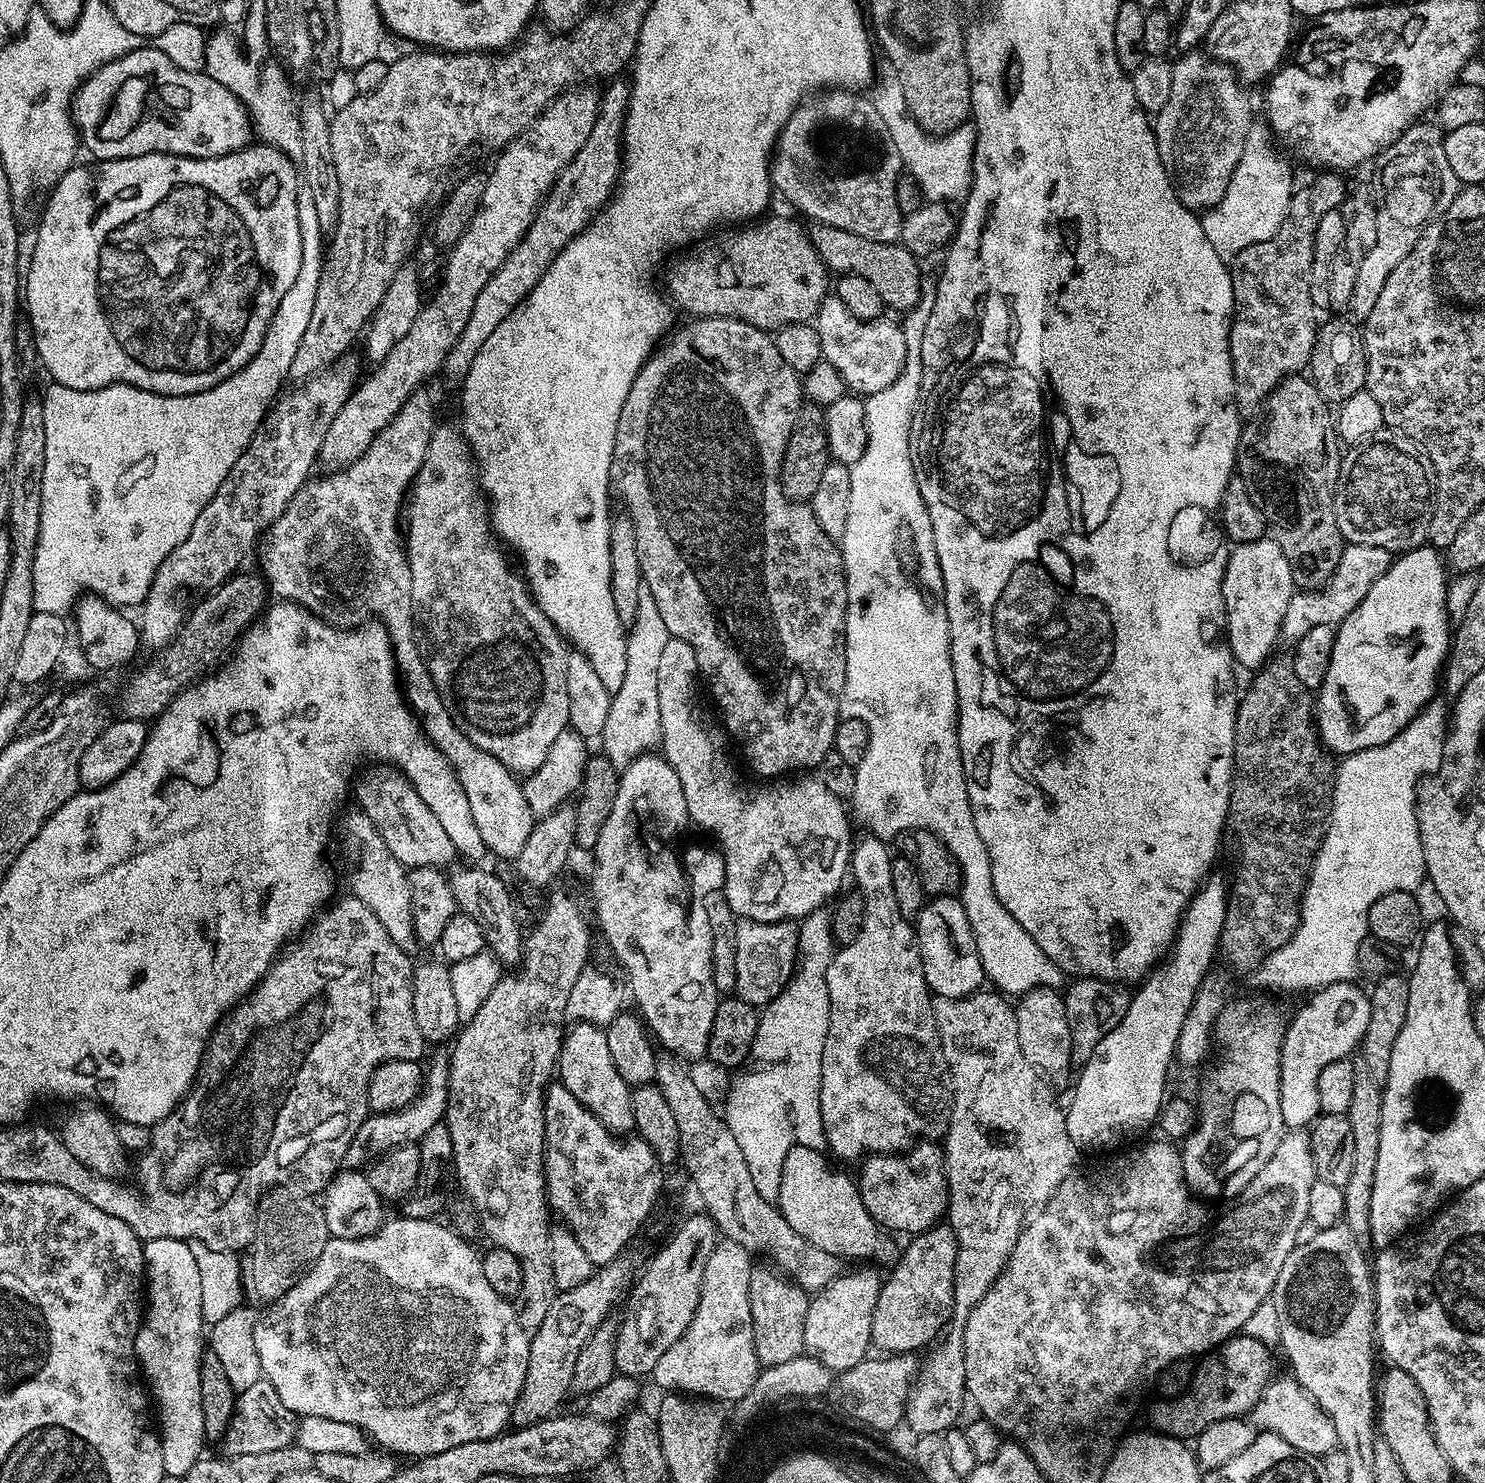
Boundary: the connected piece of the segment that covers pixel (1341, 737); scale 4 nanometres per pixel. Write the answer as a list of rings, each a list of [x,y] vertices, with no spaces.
[[[1431,546],[1412,548],[1397,555],[1386,574],[1370,586],[1370,594],[1366,594],[1366,598],[1362,598],[1358,607],[1336,628],[1334,654],[1330,654],[1326,678],[1314,700],[1314,723],[1324,747],[1337,757],[1390,742],[1390,738],[1397,736],[1437,695],[1438,681],[1450,647],[1450,580],[1448,576],[1444,577],[1444,570],[1446,564],[1441,553]]]

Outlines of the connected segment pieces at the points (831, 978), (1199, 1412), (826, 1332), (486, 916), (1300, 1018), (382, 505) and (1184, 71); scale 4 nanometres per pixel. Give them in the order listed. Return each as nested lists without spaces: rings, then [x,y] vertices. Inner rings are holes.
[[[864,834],[864,837],[857,839],[852,846],[852,859],[850,861],[850,876],[851,879],[856,879],[854,884],[855,891],[860,892],[862,898],[865,900],[865,922],[862,923],[862,930],[858,933],[858,938],[854,942],[843,945],[837,951],[836,956],[830,962],[830,970],[826,970],[826,986],[830,990],[830,1026],[828,1027],[828,1033],[826,1034],[826,1046],[822,1050],[822,1082],[820,1083],[820,1109],[822,1110],[822,1122],[824,1123],[824,1133],[826,1134],[827,1140],[827,1151],[831,1153],[837,1161],[840,1160],[852,1160],[855,1156],[863,1157],[865,1154],[900,1154],[905,1150],[912,1147],[913,1143],[919,1141],[921,1138],[940,1138],[943,1137],[947,1126],[948,1117],[950,1115],[950,1084],[948,1074],[948,1063],[944,1057],[944,1051],[940,1045],[940,1035],[936,1029],[936,1015],[932,1013],[932,1005],[934,1003],[934,997],[928,990],[928,983],[926,978],[922,974],[922,958],[920,957],[920,951],[916,945],[916,933],[913,925],[906,918],[902,918],[902,914],[898,910],[898,902],[894,902],[894,878],[892,877],[892,861],[894,859],[893,853],[888,853],[888,848],[883,839],[879,836],[873,836],[871,834]]]
[[[1237,1334],[1231,1340],[1225,1340],[1223,1344],[1207,1353],[1199,1361],[1201,1362],[1200,1368],[1198,1364],[1193,1371],[1191,1384],[1180,1393],[1178,1398],[1164,1398],[1161,1399],[1161,1404],[1153,1406],[1151,1427],[1165,1436],[1195,1438],[1202,1430],[1206,1430],[1206,1426],[1223,1420],[1247,1417],[1252,1407],[1262,1398],[1266,1386],[1274,1379],[1272,1351],[1269,1345],[1247,1334]]]
[[[862,1267],[866,1268],[856,1268],[853,1272],[845,1271],[834,1277],[808,1301],[804,1352],[822,1362],[822,1366],[831,1368],[836,1374],[849,1372],[870,1352],[874,1306],[878,1302],[882,1276],[881,1273],[875,1272],[875,1267]]]
[[[459,868],[450,876],[457,909],[474,918],[478,926],[482,926],[487,951],[493,952],[500,959],[501,965],[519,965],[524,954],[525,937],[522,932],[520,936],[522,925],[516,916],[514,892],[512,896],[511,890],[494,873],[487,872],[484,868]]]
[[[1343,980],[1311,993],[1309,1004],[1304,1004],[1296,1012],[1296,1017],[1287,1021],[1284,1041],[1280,1047],[1280,1097],[1282,1098],[1282,1118],[1288,1130],[1304,1130],[1321,1115],[1318,1094],[1318,1074],[1330,1062],[1347,1060],[1361,1047],[1370,1019],[1371,1002],[1369,993],[1359,988],[1359,983]]]
[[[418,390],[408,399],[402,410],[398,410],[396,417],[377,434],[371,446],[353,464],[347,468],[329,471],[324,474],[328,476],[321,480],[309,479],[296,491],[294,498],[289,500],[286,511],[268,527],[263,537],[262,548],[264,544],[264,552],[269,557],[261,558],[259,571],[267,574],[266,584],[273,597],[307,608],[327,624],[334,624],[338,628],[355,628],[378,618],[379,623],[388,629],[392,652],[396,655],[396,667],[402,673],[402,680],[406,685],[406,699],[417,717],[422,718],[424,735],[436,745],[456,771],[462,790],[466,790],[466,802],[470,802],[470,814],[474,818],[474,826],[478,826],[478,834],[482,834],[485,849],[512,862],[518,854],[522,854],[522,846],[526,846],[526,838],[530,838],[534,823],[521,781],[507,766],[498,762],[498,758],[474,746],[474,742],[467,740],[463,732],[456,727],[451,712],[436,693],[432,676],[428,672],[425,653],[412,637],[414,609],[410,594],[410,566],[405,545],[402,543],[402,532],[401,529],[400,532],[396,529],[396,523],[399,520],[401,523],[402,505],[412,487],[412,479],[428,456],[432,431],[438,423],[432,396],[424,391],[428,390]],[[287,556],[308,560],[312,569],[309,572],[296,572],[300,568],[299,562],[287,560]]]
[[[1204,50],[1185,52],[1179,58],[1181,60],[1177,59],[1172,65],[1174,87],[1170,89],[1170,99],[1154,116],[1158,154],[1178,199],[1190,209],[1207,210],[1220,201],[1222,194],[1226,194],[1226,186],[1242,158],[1246,138],[1254,127],[1252,104],[1244,93],[1245,85],[1238,79],[1238,73],[1231,64],[1213,58]]]

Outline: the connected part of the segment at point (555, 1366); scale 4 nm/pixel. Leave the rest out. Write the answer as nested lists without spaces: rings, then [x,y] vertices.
[[[617,1258],[597,1267],[590,1279],[582,1282],[582,1286],[574,1286],[574,1290],[565,1292],[557,1291],[542,1326],[538,1326],[530,1336],[530,1362],[526,1366],[526,1382],[512,1411],[511,1423],[516,1428],[549,1420],[561,1411],[560,1403],[567,1398],[568,1392],[573,1391],[574,1366],[578,1363],[582,1346],[586,1346],[590,1334],[598,1330],[601,1322],[609,1319],[612,1307],[620,1299],[620,1303],[625,1299],[633,1280],[634,1272],[632,1276],[627,1262],[624,1258]]]

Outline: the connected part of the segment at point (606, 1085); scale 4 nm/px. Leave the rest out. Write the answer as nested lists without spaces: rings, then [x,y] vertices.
[[[573,1023],[567,1029],[564,1042],[560,1046],[558,1080],[613,1134],[628,1134],[635,1129],[632,1088],[614,1067],[614,1057],[610,1055],[610,1046],[606,1043],[606,1031],[603,1027]]]

